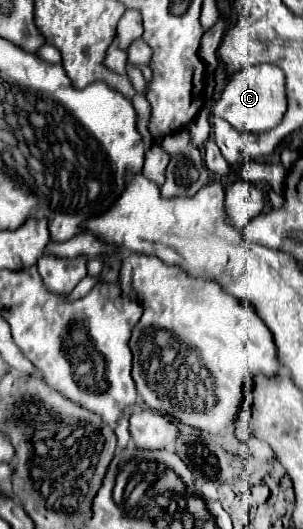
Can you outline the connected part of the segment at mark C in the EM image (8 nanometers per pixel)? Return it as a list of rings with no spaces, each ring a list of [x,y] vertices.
[[[254,65],[236,73],[220,99],[212,103],[208,109],[216,117],[222,117],[230,125],[254,125],[260,129],[270,129],[278,125],[286,111],[286,93],[284,93],[284,73],[276,65]]]

